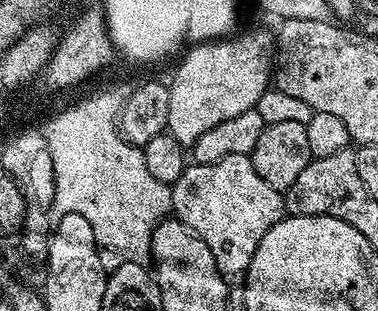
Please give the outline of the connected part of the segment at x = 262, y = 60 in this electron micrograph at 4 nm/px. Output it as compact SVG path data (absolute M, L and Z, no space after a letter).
M248 30L239 34L193 45L189 49L192 51L179 59L176 79L169 85L168 126L174 140L185 143L187 147L194 145L198 136L214 124L222 124L222 120L231 120L233 116L242 116L242 112L255 110L262 92L270 88L276 52L273 31Z

